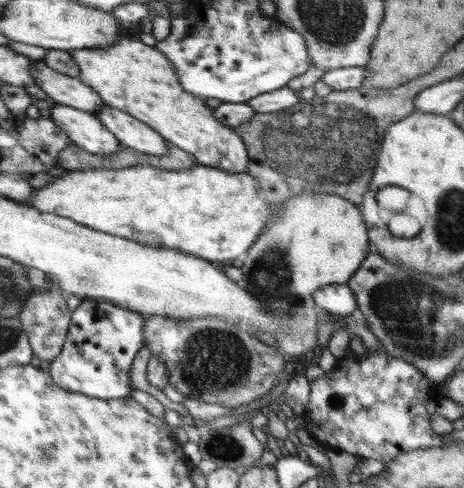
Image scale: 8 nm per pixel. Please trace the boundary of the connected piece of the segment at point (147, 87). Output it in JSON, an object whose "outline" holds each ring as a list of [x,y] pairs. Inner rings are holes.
{"outline":[[[130,36],[120,38],[115,44],[100,49],[74,49],[69,51],[79,64],[78,79],[91,87],[106,105],[124,110],[132,117],[149,125],[170,144],[191,153],[202,165],[221,169],[234,175],[247,169],[247,145],[234,132],[232,126],[220,123],[213,114],[214,107],[206,106],[204,97],[192,95],[182,89],[174,64],[154,46],[148,46],[142,40]]]}

